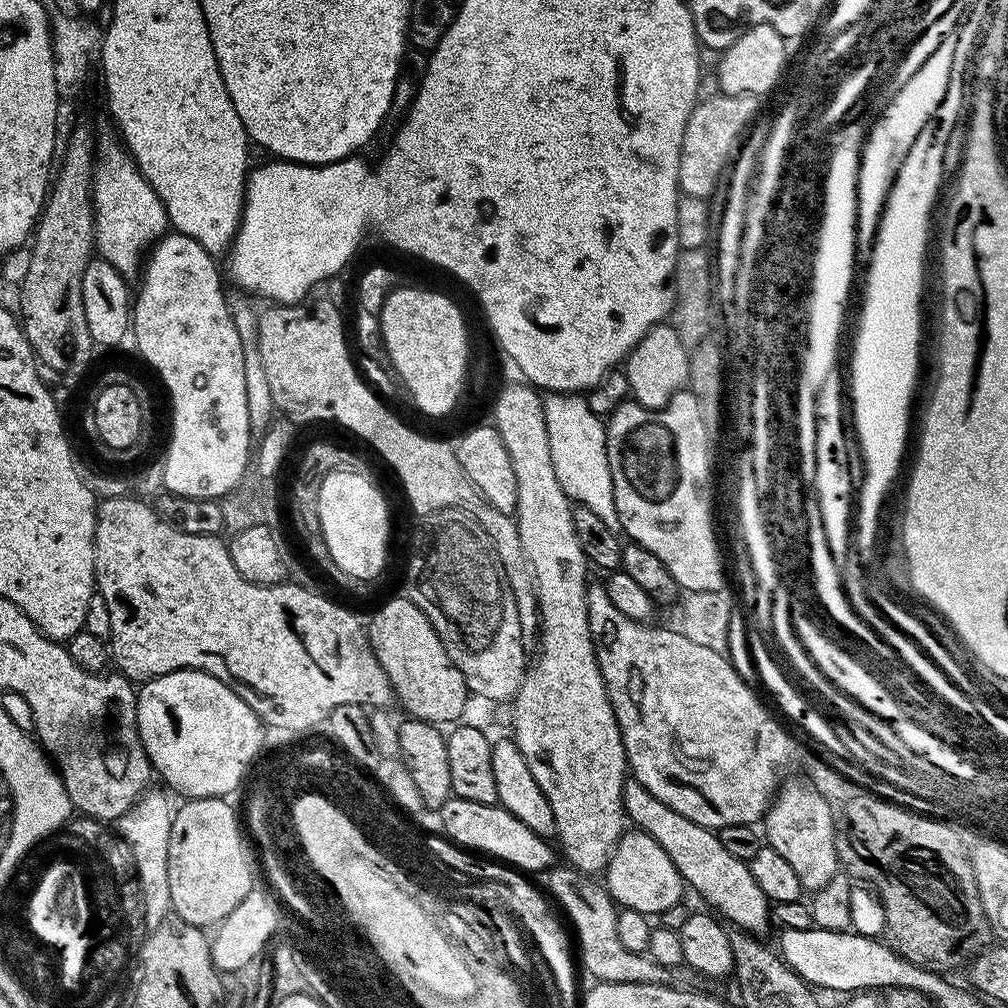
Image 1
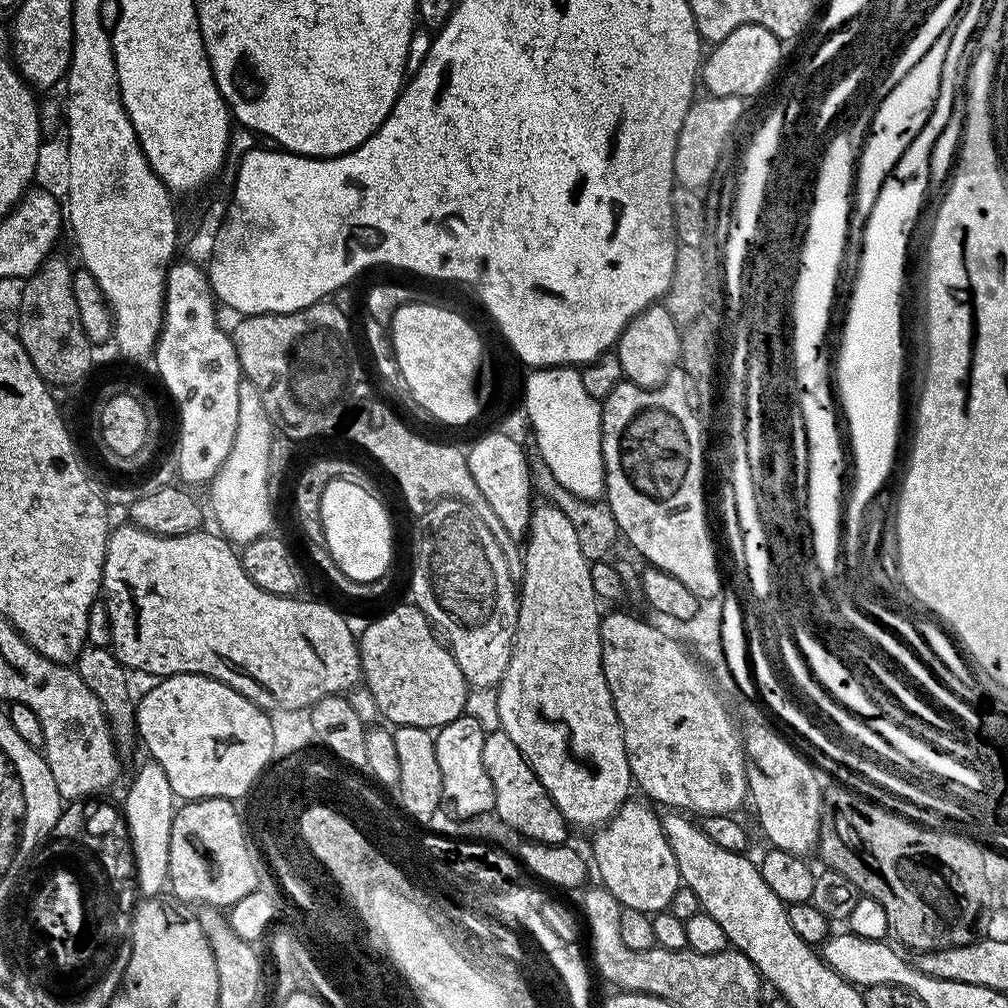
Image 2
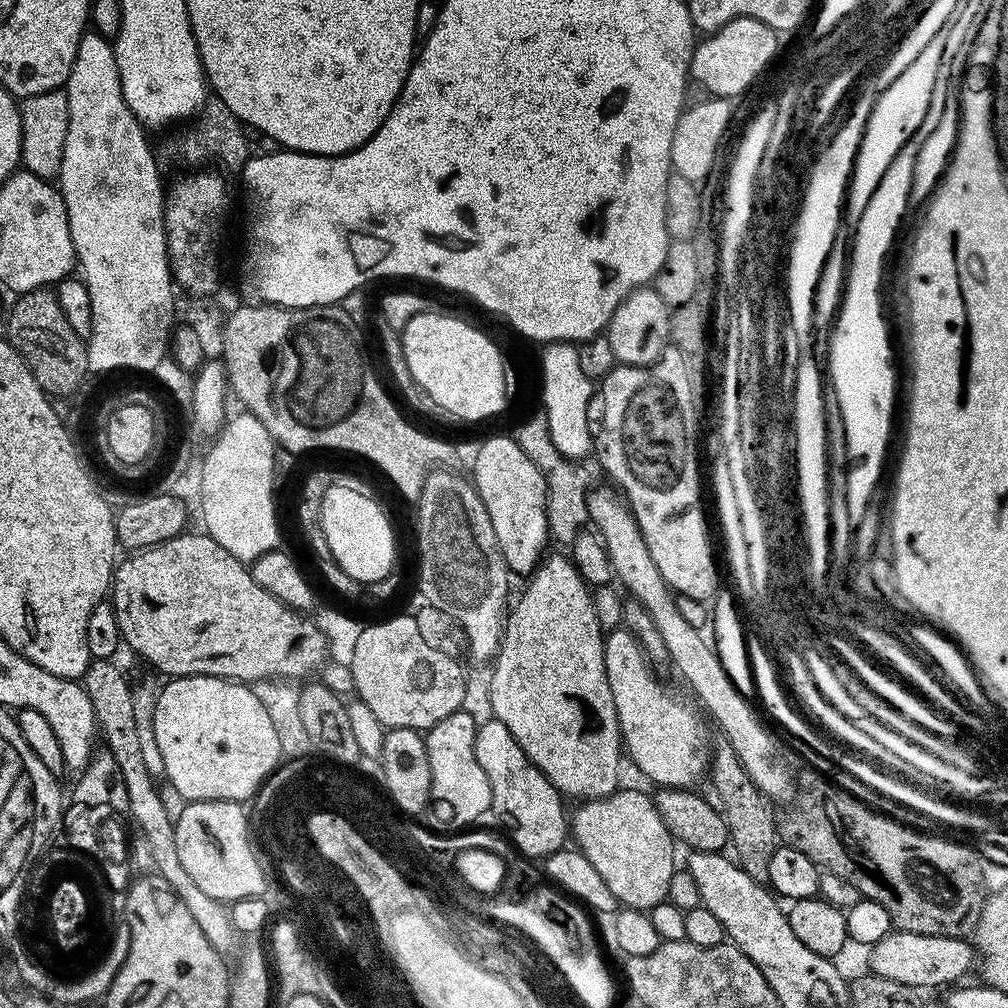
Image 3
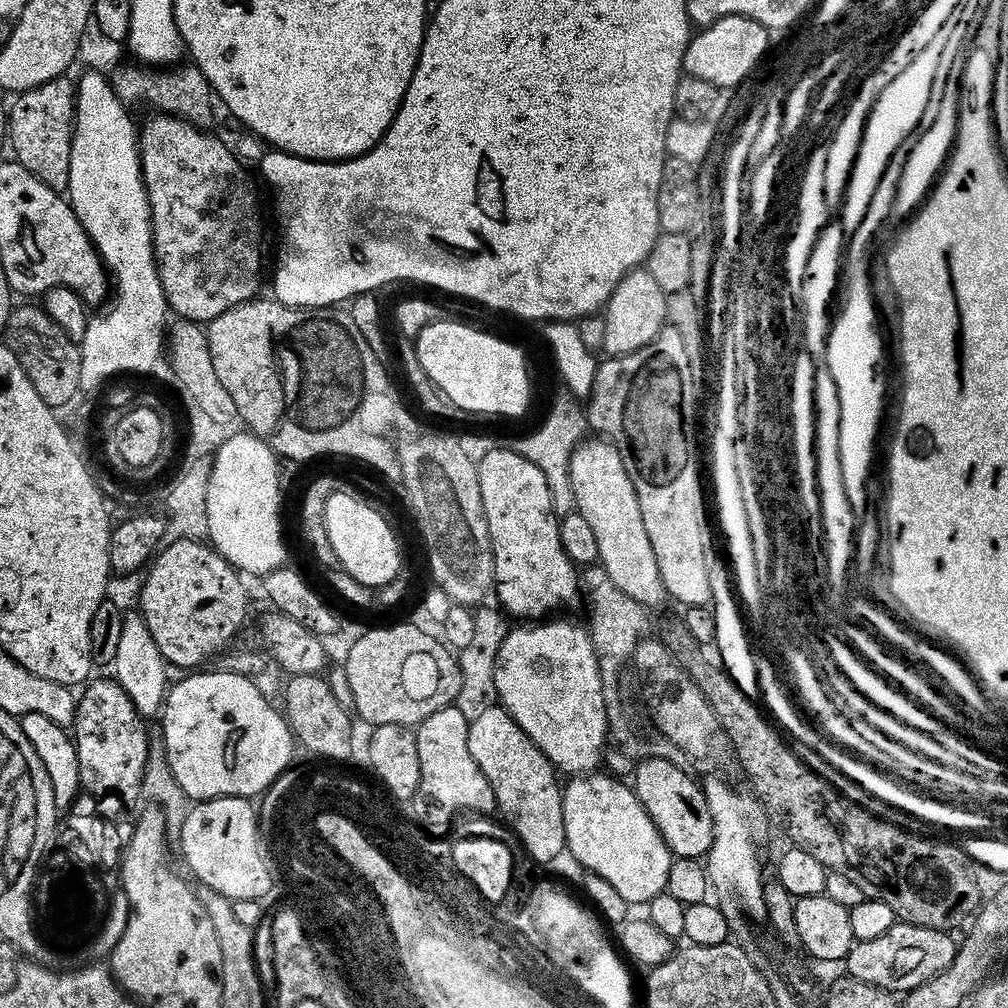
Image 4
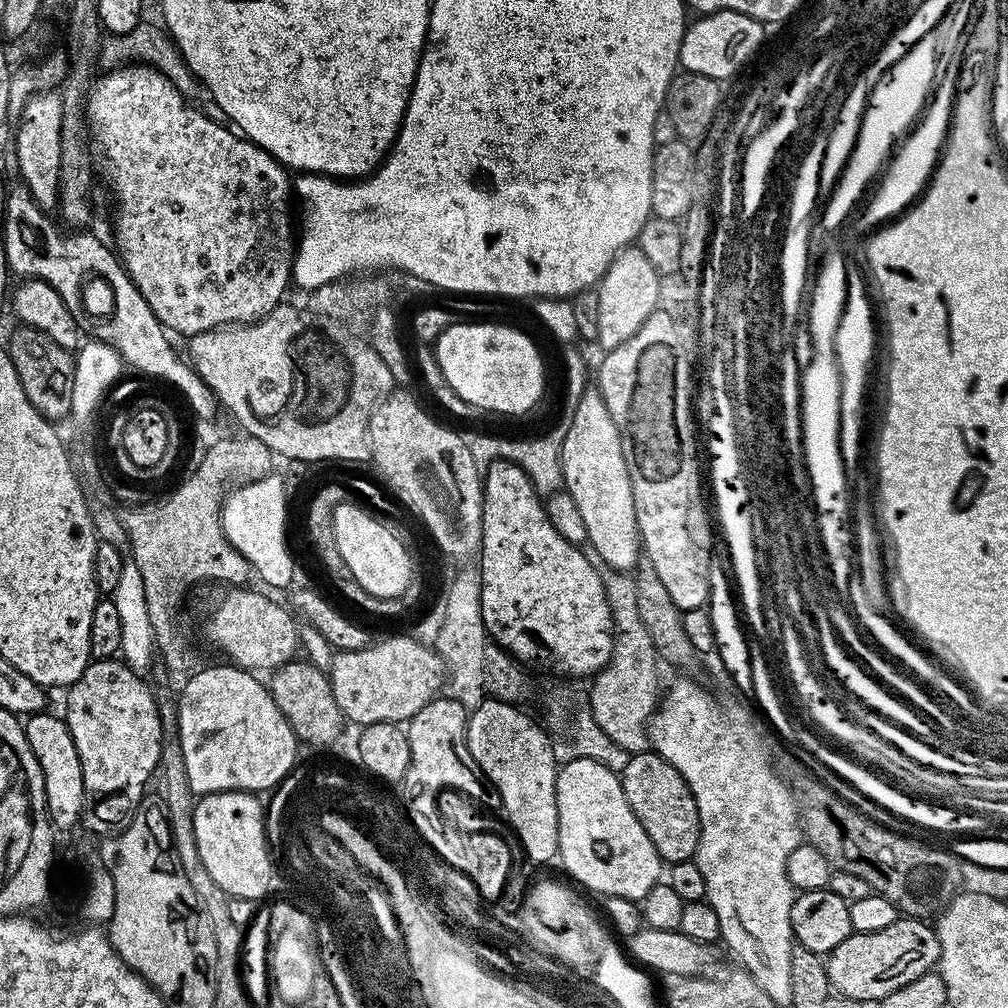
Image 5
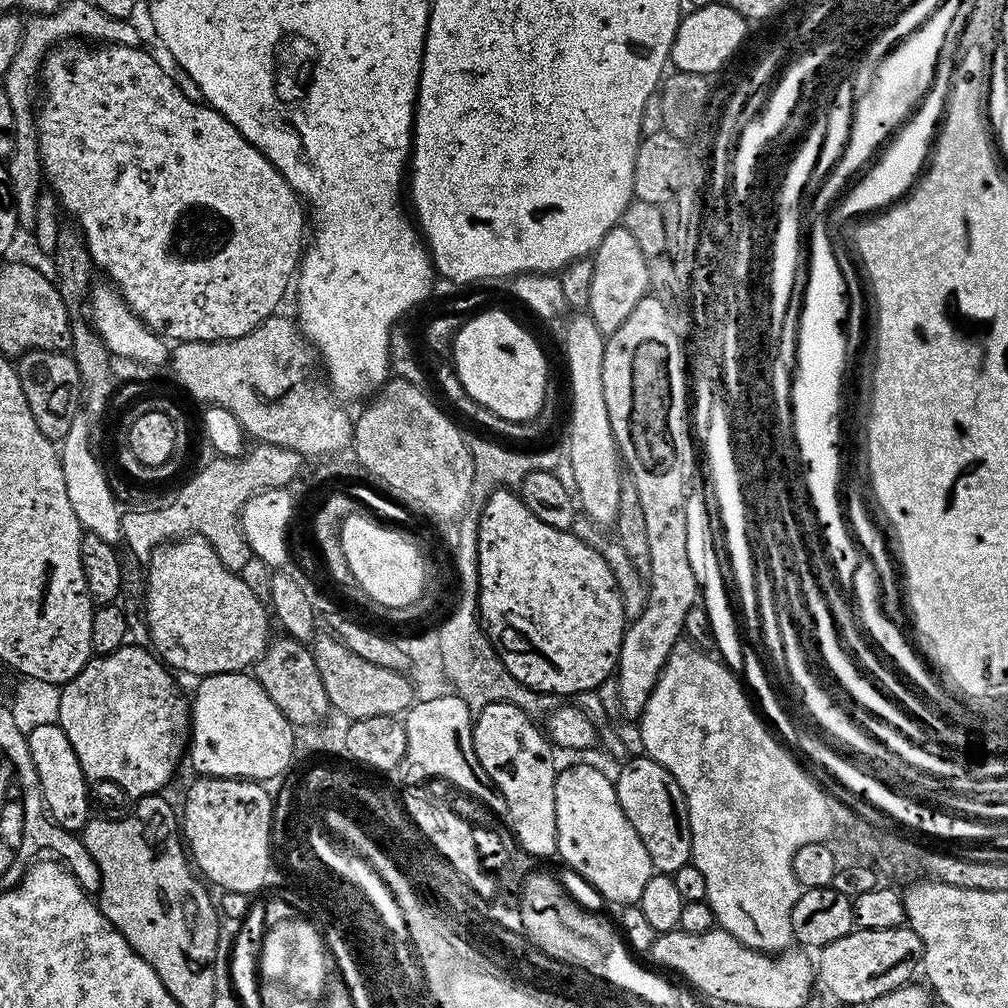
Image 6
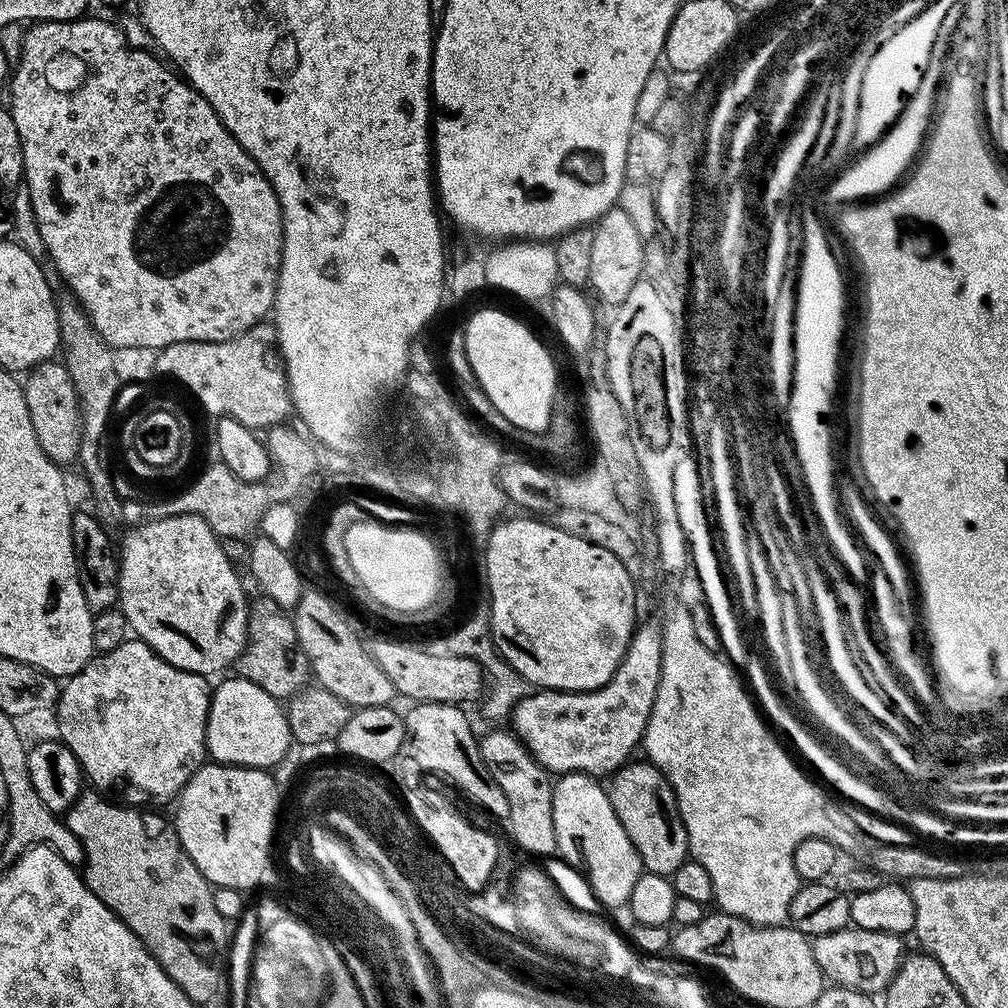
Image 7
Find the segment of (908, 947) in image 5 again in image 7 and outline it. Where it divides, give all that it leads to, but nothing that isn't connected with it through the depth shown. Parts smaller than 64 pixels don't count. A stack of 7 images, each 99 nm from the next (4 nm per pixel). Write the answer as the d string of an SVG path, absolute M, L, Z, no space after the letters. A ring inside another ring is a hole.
M847 926L836 932L822 933L815 937L812 940L812 949L825 981L850 990L880 994L887 989L900 968L900 961L906 955L906 949L900 940L903 939L894 932L875 932Z

